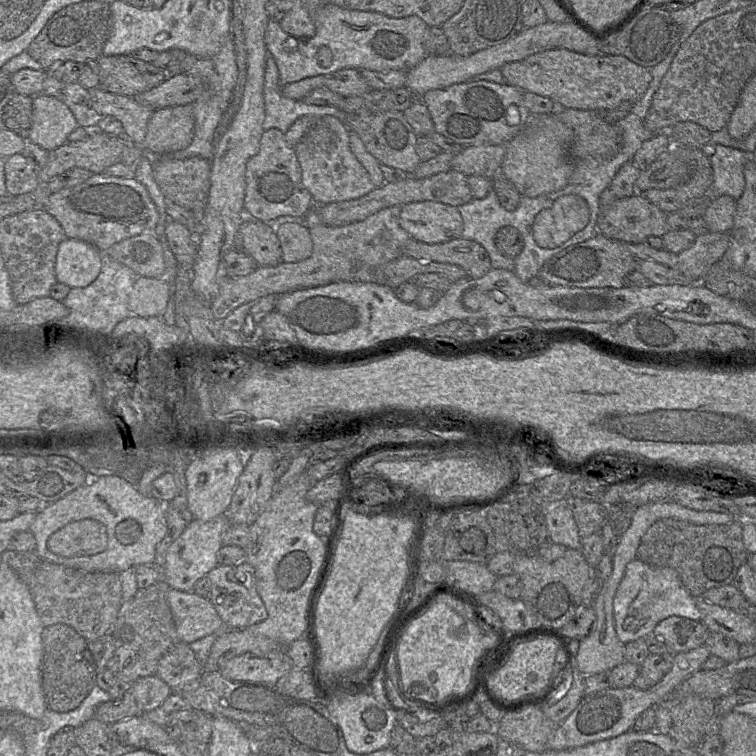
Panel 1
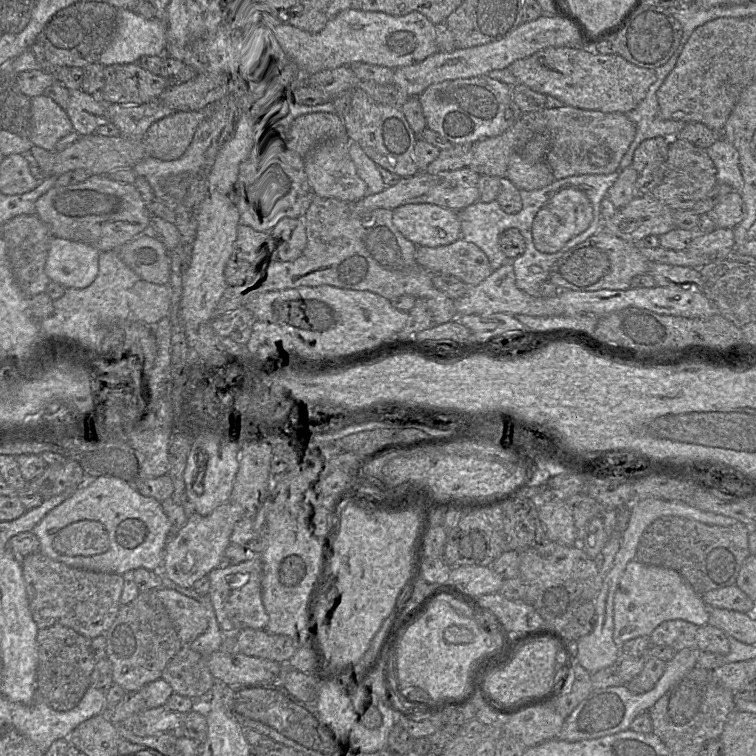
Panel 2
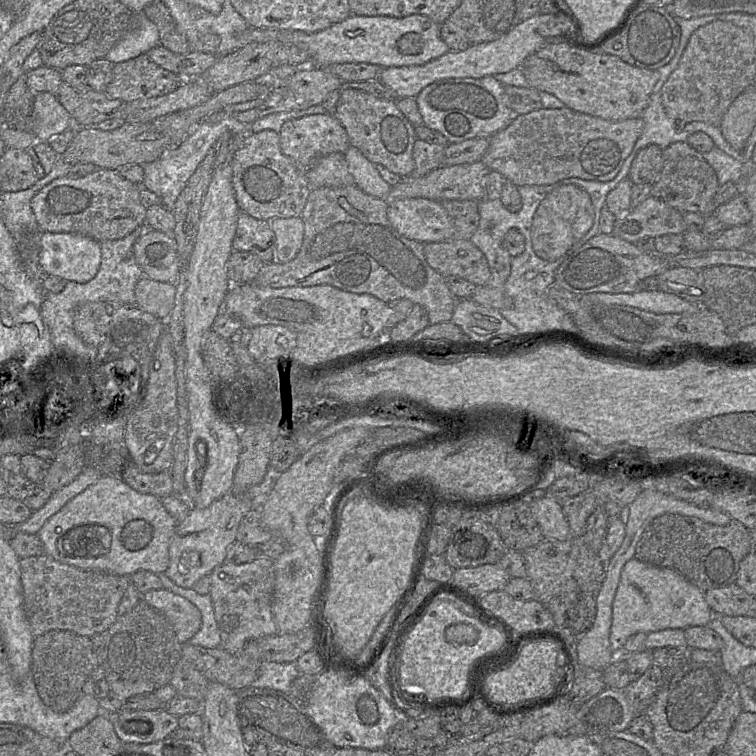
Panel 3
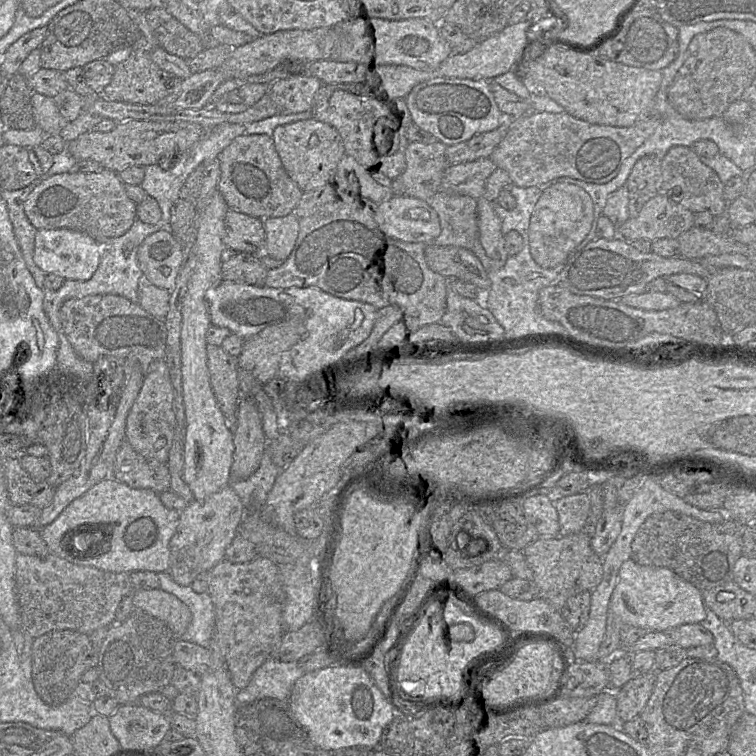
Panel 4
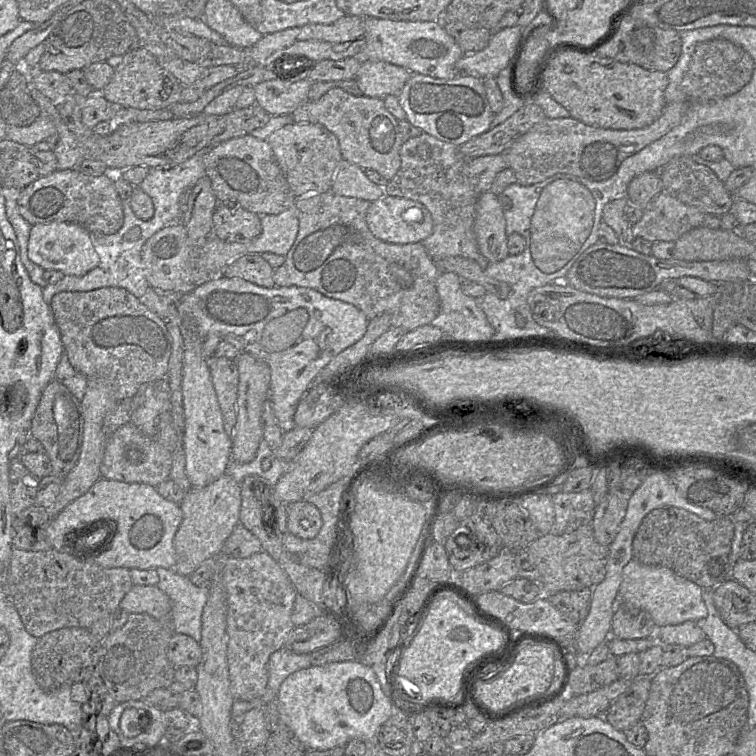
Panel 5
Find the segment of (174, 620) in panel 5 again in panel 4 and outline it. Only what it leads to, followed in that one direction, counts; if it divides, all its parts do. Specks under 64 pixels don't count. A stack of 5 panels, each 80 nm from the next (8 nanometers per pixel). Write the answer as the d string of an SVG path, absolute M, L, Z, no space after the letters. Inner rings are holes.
M159 572L157 576L159 579L159 588L176 596L192 613L191 622L180 639L203 647L209 647L215 630L215 610L210 594L208 592L197 593L191 586L179 585L173 580L169 572Z

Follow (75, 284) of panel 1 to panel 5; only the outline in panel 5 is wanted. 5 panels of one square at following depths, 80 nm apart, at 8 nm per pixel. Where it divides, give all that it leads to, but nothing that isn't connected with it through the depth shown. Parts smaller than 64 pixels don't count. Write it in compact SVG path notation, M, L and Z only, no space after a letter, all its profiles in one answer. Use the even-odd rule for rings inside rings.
M65 221L32 225L28 242L28 257L44 270L60 271L64 276L83 276L99 263L90 232L79 224Z

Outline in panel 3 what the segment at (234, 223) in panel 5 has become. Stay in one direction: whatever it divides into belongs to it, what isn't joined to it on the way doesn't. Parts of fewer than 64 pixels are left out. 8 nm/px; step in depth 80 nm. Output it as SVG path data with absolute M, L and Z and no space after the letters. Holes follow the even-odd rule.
M240 212L232 250L251 252L264 263L275 261L275 235L268 222Z

